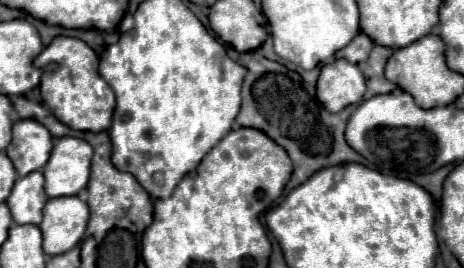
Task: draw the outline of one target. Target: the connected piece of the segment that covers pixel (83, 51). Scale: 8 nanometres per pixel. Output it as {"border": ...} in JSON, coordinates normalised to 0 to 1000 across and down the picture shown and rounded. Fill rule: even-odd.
{"border":[[[123,134],[106,172],[93,179],[93,194],[75,216],[75,254],[84,254],[88,276],[88,358],[93,388],[106,396],[106,410],[149,478],[157,485],[192,485],[192,493],[222,493],[235,485],[239,470],[239,433],[244,433],[250,392],[250,366],[235,313],[213,284],[213,216],[209,201],[166,142],[144,142],[144,134]]]}

